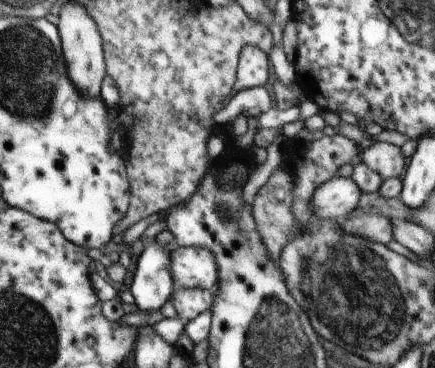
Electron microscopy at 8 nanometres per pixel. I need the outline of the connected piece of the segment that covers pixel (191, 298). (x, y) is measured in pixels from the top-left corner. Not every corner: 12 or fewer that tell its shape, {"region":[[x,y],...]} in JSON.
{"region":[[177,288],[171,297],[186,323],[212,309],[213,295],[201,288]]}

